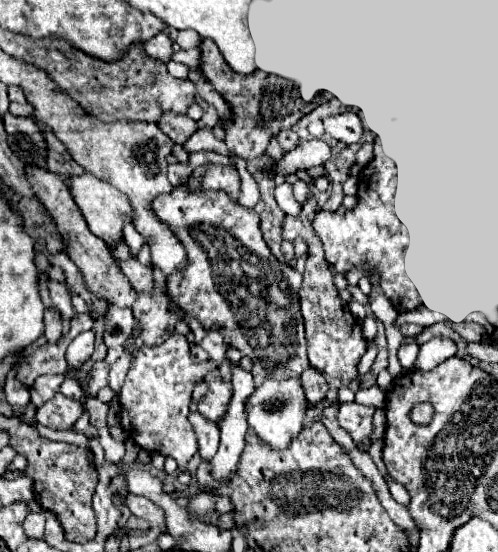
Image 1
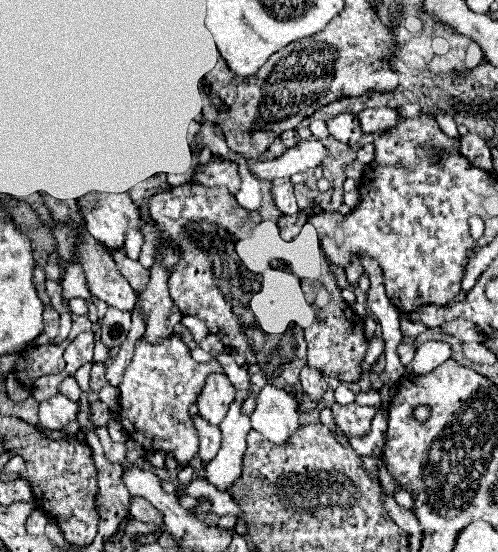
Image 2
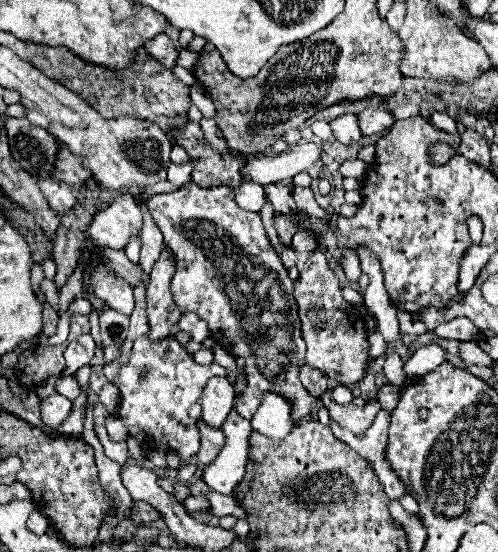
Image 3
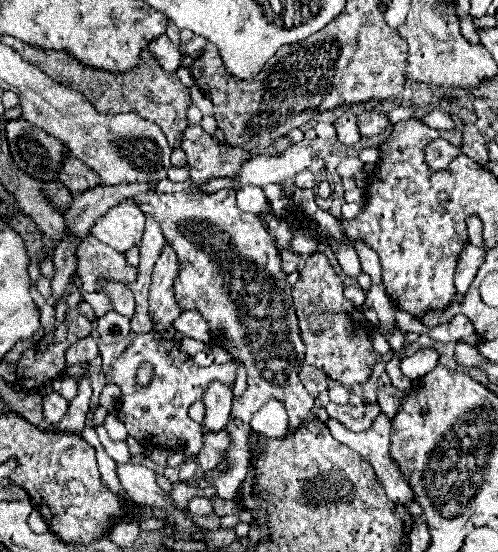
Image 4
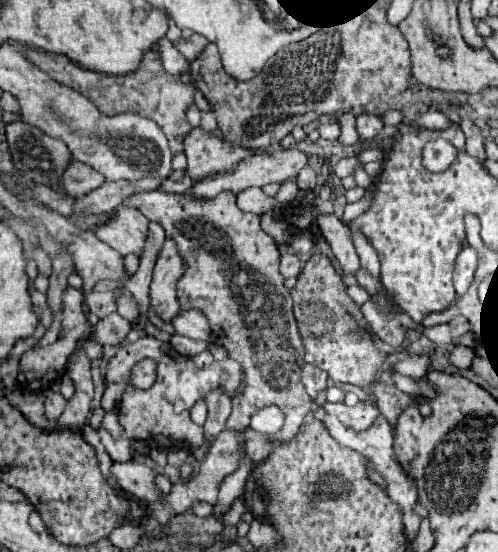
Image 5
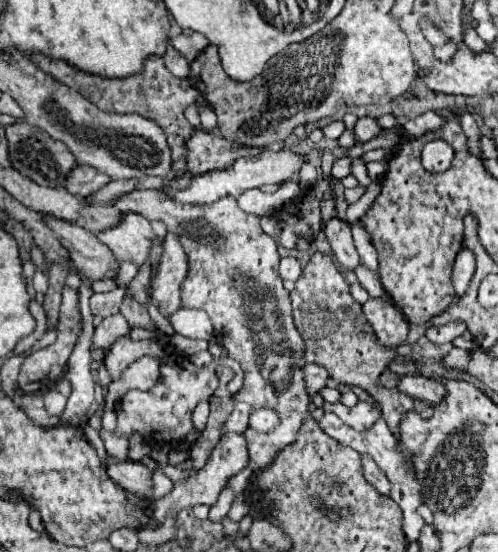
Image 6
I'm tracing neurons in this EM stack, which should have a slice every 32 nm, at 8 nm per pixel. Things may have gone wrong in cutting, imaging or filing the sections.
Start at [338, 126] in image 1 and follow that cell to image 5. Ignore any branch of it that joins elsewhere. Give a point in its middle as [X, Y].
[348, 123]

